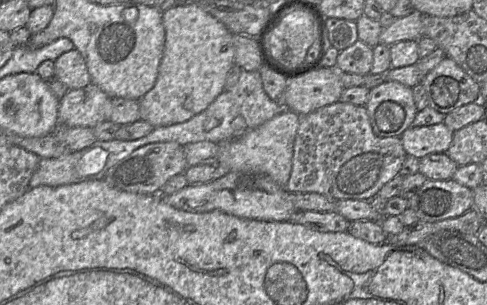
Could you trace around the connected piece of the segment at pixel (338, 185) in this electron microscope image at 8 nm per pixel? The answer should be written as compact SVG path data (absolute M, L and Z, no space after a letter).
M339 101L339 102L324 106L305 116L301 116L301 121L300 121L298 131L296 134L295 142L294 142L292 170L291 170L290 178L287 184L285 185L285 189L288 192L300 192L300 193L315 192L315 193L322 194L333 200L370 199L378 193L378 191L382 188L382 186L385 183L392 180L395 176L399 174L399 171L406 157L407 157L407 153L404 150L400 137L379 137L373 132L370 119L369 119L365 106L357 106L351 103L343 103Z

